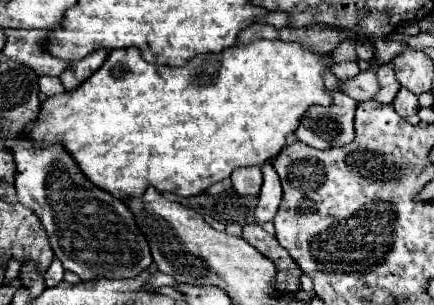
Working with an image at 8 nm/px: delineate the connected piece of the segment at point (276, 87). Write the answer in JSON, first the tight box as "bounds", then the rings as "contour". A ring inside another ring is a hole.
{"bounds":[26,40,332,200],"contour":[[[258,40],[258,42],[246,44],[246,46],[244,44],[230,46],[220,54],[200,54],[200,56],[192,58],[190,64],[180,66],[180,68],[150,64],[140,56],[138,48],[112,50],[108,54],[108,60],[100,66],[100,70],[94,76],[90,76],[88,80],[84,80],[76,90],[46,98],[40,104],[38,120],[34,120],[34,124],[30,126],[26,136],[36,144],[36,148],[46,148],[50,144],[62,144],[62,148],[66,148],[66,152],[70,152],[70,156],[74,158],[74,162],[82,170],[82,174],[92,184],[102,188],[104,192],[110,192],[110,196],[114,196],[114,198],[120,198],[120,200],[138,198],[138,196],[142,196],[142,192],[146,192],[148,186],[156,188],[158,192],[174,192],[178,196],[198,196],[212,184],[228,178],[236,168],[260,166],[266,160],[274,158],[286,146],[286,136],[298,128],[298,118],[312,104],[328,106],[332,102],[330,94],[326,92],[324,82],[322,82],[322,72],[330,70],[332,64],[326,64],[324,60],[326,60],[326,56],[318,56],[318,54],[302,48],[300,44],[290,44],[290,42],[280,42],[280,40]]]}

